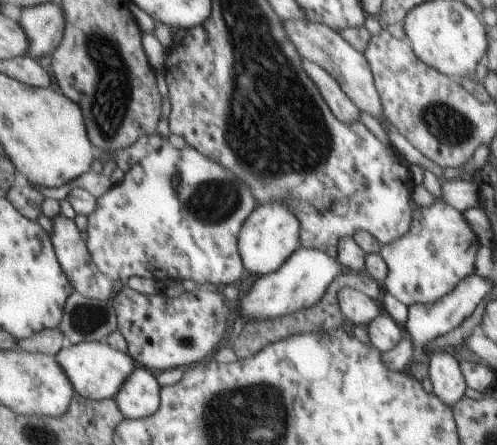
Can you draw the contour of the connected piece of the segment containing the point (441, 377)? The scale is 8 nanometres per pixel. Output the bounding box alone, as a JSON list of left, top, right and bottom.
[428,349,464,408]

